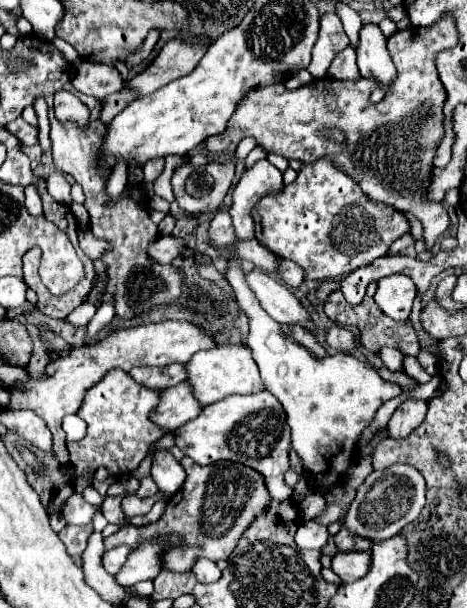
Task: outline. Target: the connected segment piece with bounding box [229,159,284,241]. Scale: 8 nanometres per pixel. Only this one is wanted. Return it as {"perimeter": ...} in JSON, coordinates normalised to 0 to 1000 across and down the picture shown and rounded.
{"perimeter":[[[570,262],[552,265],[544,275],[522,278],[518,294],[499,316],[499,336],[490,344],[505,390],[514,396],[535,396],[544,390],[544,365],[535,350],[540,340],[570,321],[600,317],[608,311],[604,285]]]}

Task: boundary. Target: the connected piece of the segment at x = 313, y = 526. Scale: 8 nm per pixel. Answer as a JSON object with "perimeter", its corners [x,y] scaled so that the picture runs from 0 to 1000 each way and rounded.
{"perimeter":[[[651,857],[634,877],[634,893],[642,903],[690,903],[702,893],[702,867],[681,857]]]}

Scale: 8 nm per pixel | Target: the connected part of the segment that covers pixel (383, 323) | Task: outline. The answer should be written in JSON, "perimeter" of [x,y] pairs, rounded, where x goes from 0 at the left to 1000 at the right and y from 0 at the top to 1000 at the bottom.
{"perimeter":[[[805,465],[788,469],[784,488],[771,502],[749,502],[737,495],[732,479],[715,479],[700,490],[694,502],[694,513],[704,525],[724,531],[724,535],[762,535],[771,541],[771,564],[779,574],[788,574],[792,581],[809,581],[818,571],[844,571],[852,577],[861,577],[865,584],[895,584],[899,571],[895,571],[895,551],[882,538],[882,528],[874,525],[874,535],[857,535],[844,525],[831,525],[801,498],[801,482],[805,482]]]}

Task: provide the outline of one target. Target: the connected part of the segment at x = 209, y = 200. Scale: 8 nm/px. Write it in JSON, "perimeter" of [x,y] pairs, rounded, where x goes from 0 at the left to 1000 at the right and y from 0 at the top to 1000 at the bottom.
{"perimeter":[[[398,265],[394,271],[373,278],[368,288],[368,308],[373,308],[373,324],[377,334],[390,347],[398,350],[458,350],[467,347],[467,340],[475,337],[493,304],[501,294],[501,271],[497,268],[441,268],[437,275],[415,275],[407,265]]]}

